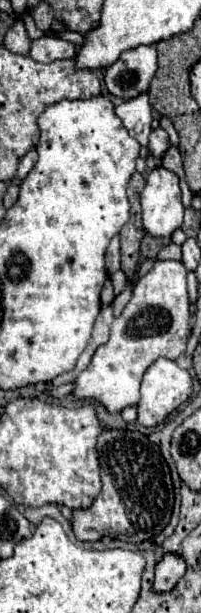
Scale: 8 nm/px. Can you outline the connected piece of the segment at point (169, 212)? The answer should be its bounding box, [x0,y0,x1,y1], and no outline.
[141,167,183,237]

